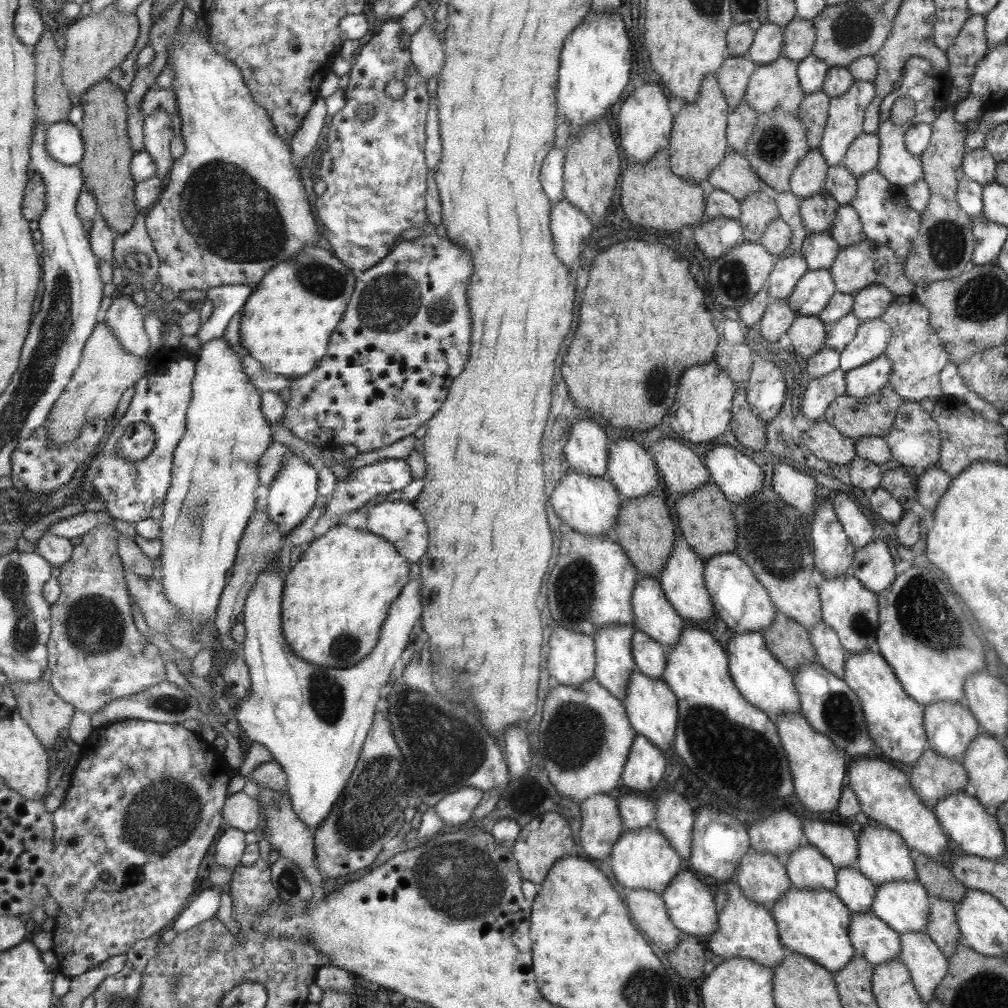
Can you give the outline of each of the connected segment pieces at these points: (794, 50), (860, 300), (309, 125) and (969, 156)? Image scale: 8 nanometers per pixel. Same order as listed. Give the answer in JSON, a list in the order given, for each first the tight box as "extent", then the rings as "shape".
[{"extent":[782,17,816,62],"shape":[[[795,17],[788,25],[782,26],[782,30],[783,56],[785,58],[798,62],[812,54],[812,46],[816,40],[812,20]]]},{"extent":[851,284,895,322],"shape":[[[872,284],[858,290],[853,294],[853,298],[851,312],[862,322],[880,318],[895,300],[895,295],[883,285]]]},{"extent":[288,98,327,164],"shape":[[[317,98],[316,101],[313,101],[308,112],[305,113],[300,128],[293,134],[292,141],[288,143],[291,158],[295,164],[301,164],[303,158],[313,152],[315,142],[319,138],[319,132],[323,130],[323,124],[325,124],[325,116],[327,116],[325,101],[322,98]]]},{"extent":[963,145,996,186],"shape":[[[980,145],[969,146],[965,150],[963,164],[964,177],[981,186],[996,180],[996,162],[989,151]]]}]

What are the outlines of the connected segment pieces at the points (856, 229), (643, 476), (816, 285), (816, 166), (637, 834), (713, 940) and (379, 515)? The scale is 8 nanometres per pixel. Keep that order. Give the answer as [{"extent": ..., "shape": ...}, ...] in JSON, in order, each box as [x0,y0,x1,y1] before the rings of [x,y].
[{"extent":[828,205,863,246],"shape":[[[839,205],[836,218],[828,234],[841,246],[849,246],[863,238],[863,224],[856,209],[849,205]]]},{"extent":[607,438,657,499],"shape":[[[619,438],[609,446],[607,476],[626,499],[644,497],[657,486],[655,464],[635,440]]]},{"extent":[787,269,835,316],"shape":[[[828,269],[808,270],[787,301],[796,315],[816,316],[827,308],[835,292],[835,280]]]},{"extent":[789,150,828,199],"shape":[[[811,150],[797,164],[790,182],[789,192],[806,199],[823,191],[828,176],[828,163],[818,150]]]},{"extent":[608,826,680,894],"shape":[[[649,826],[643,830],[624,829],[623,834],[612,847],[608,860],[609,868],[623,888],[647,889],[661,894],[676,877],[677,870],[679,870],[679,858],[680,856],[675,854],[675,848],[668,843],[664,835]]]},{"extent":[702,880,788,968],"shape":[[[733,880],[720,884],[716,894],[716,910],[720,924],[709,936],[702,939],[705,948],[723,959],[741,957],[753,959],[760,966],[775,968],[788,956],[788,950],[780,942],[780,930],[771,911],[752,902]]]},{"extent":[365,500,428,562],"shape":[[[405,500],[382,501],[365,515],[365,531],[380,535],[397,548],[401,558],[418,562],[428,544],[427,526],[415,507]]]}]

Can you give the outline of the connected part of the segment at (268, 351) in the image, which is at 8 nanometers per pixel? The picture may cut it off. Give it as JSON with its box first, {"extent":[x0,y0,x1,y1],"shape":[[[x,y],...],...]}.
{"extent":[240,245,353,380],"shape":[[[307,245],[296,256],[276,264],[269,269],[269,274],[265,274],[265,278],[261,278],[261,284],[255,286],[255,290],[249,294],[248,300],[240,310],[241,347],[251,358],[257,358],[262,370],[292,380],[311,373],[327,353],[332,332],[339,324],[351,300],[353,275],[349,272],[349,267],[345,268],[336,256],[316,245]]]}

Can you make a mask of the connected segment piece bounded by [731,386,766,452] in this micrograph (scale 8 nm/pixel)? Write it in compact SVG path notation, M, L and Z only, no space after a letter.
M738 386L736 397L733 397L732 425L731 432L739 444L761 450L766 440L766 424L757 416L754 416L746 401L743 387Z

